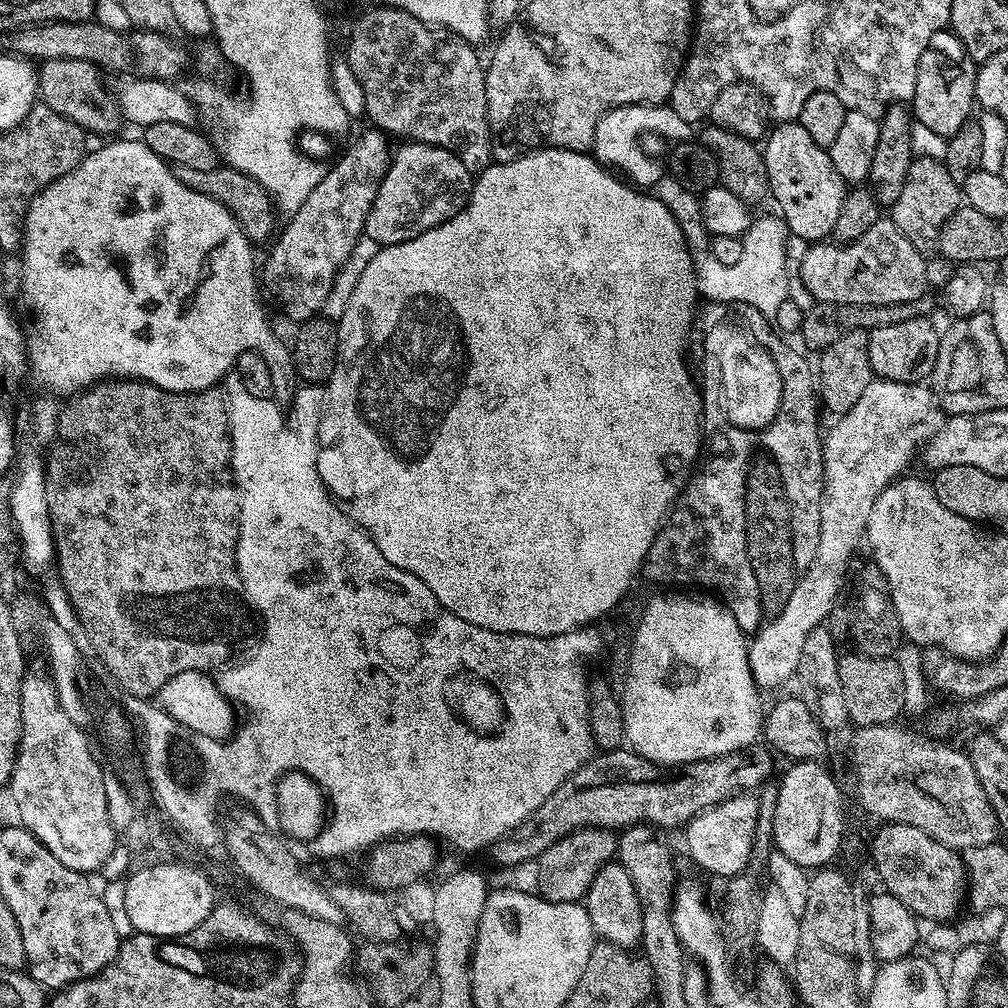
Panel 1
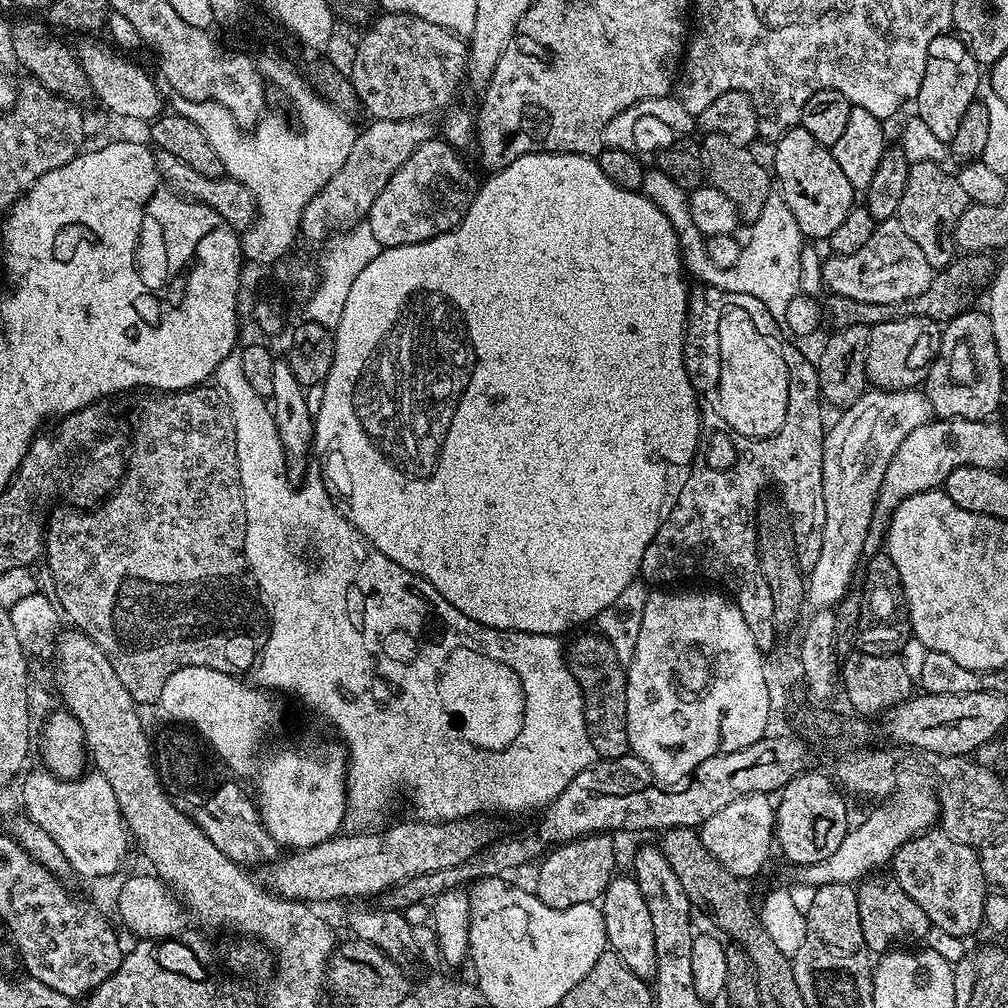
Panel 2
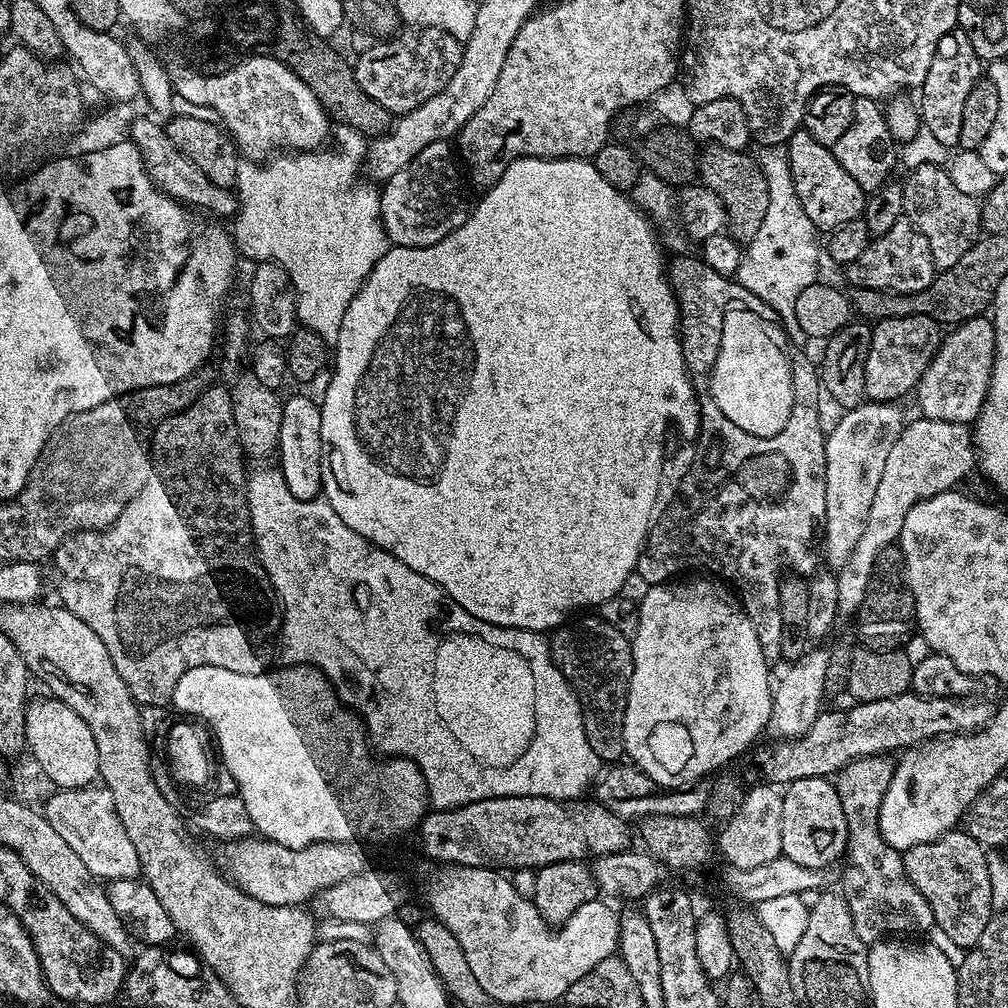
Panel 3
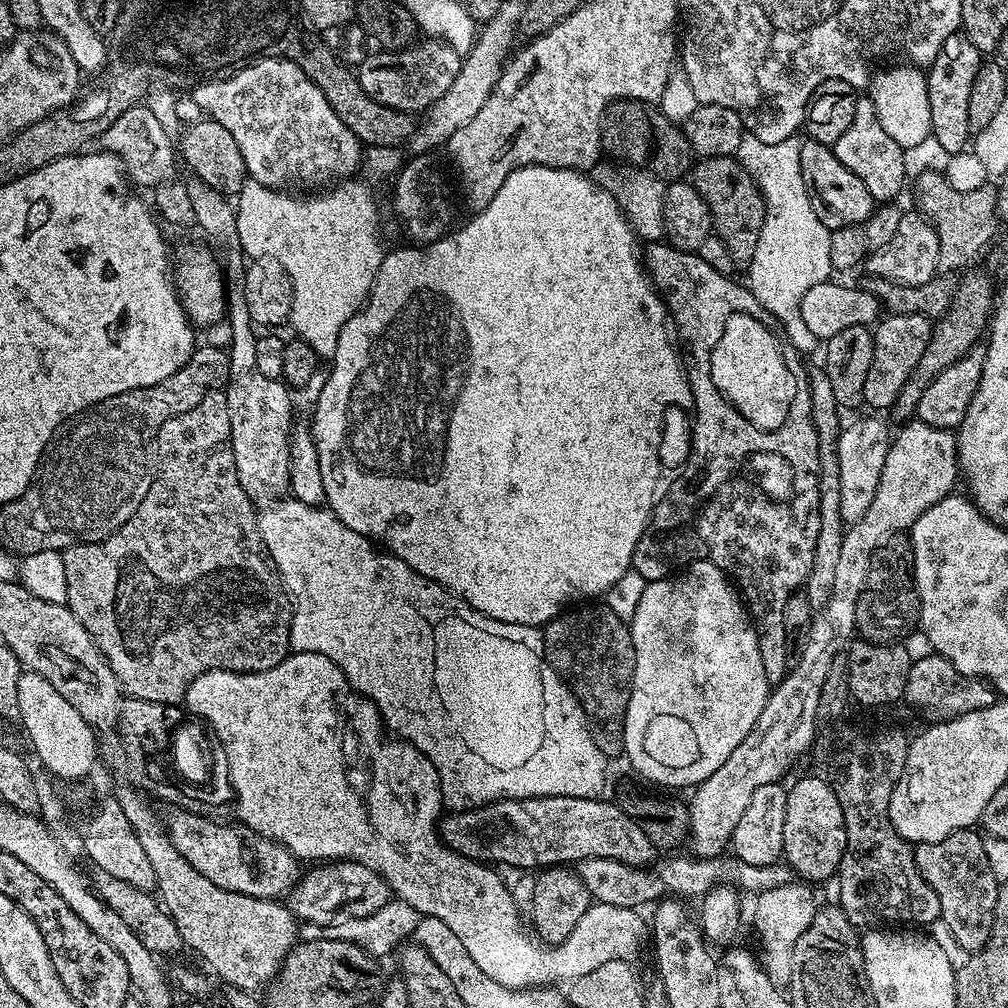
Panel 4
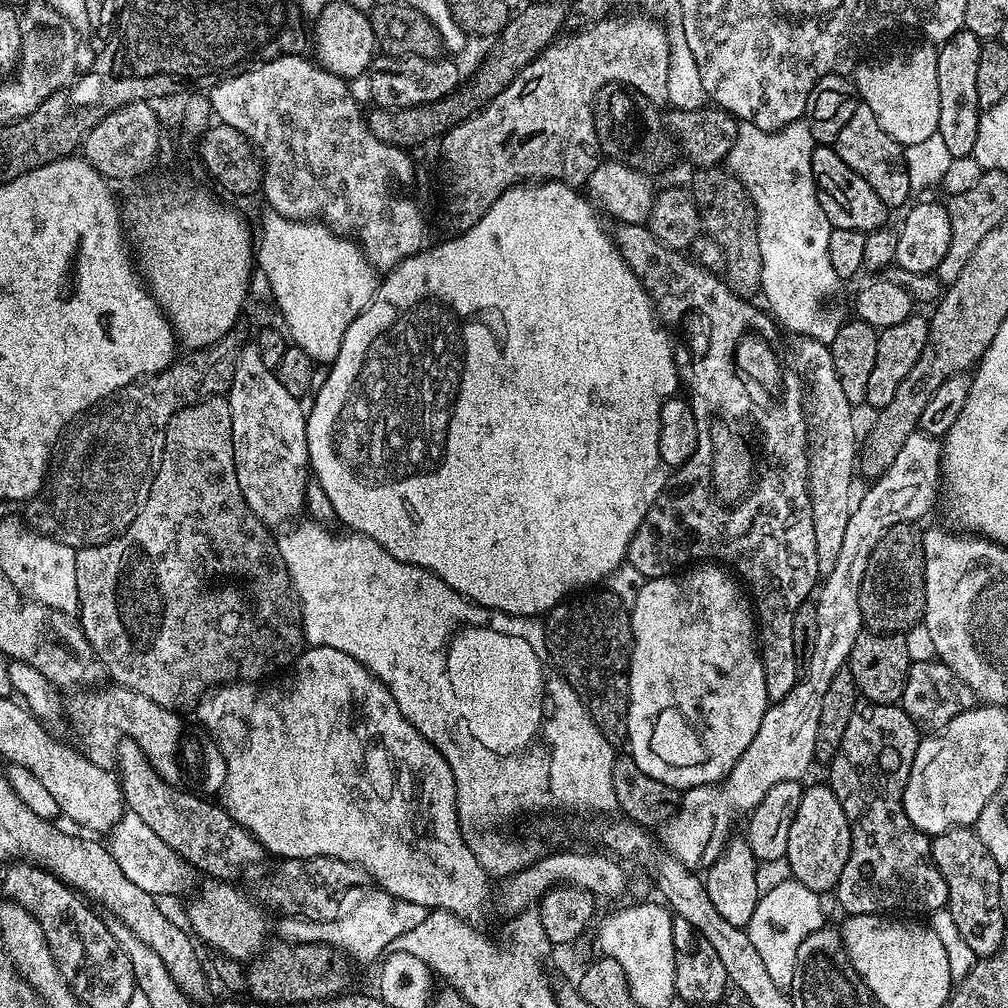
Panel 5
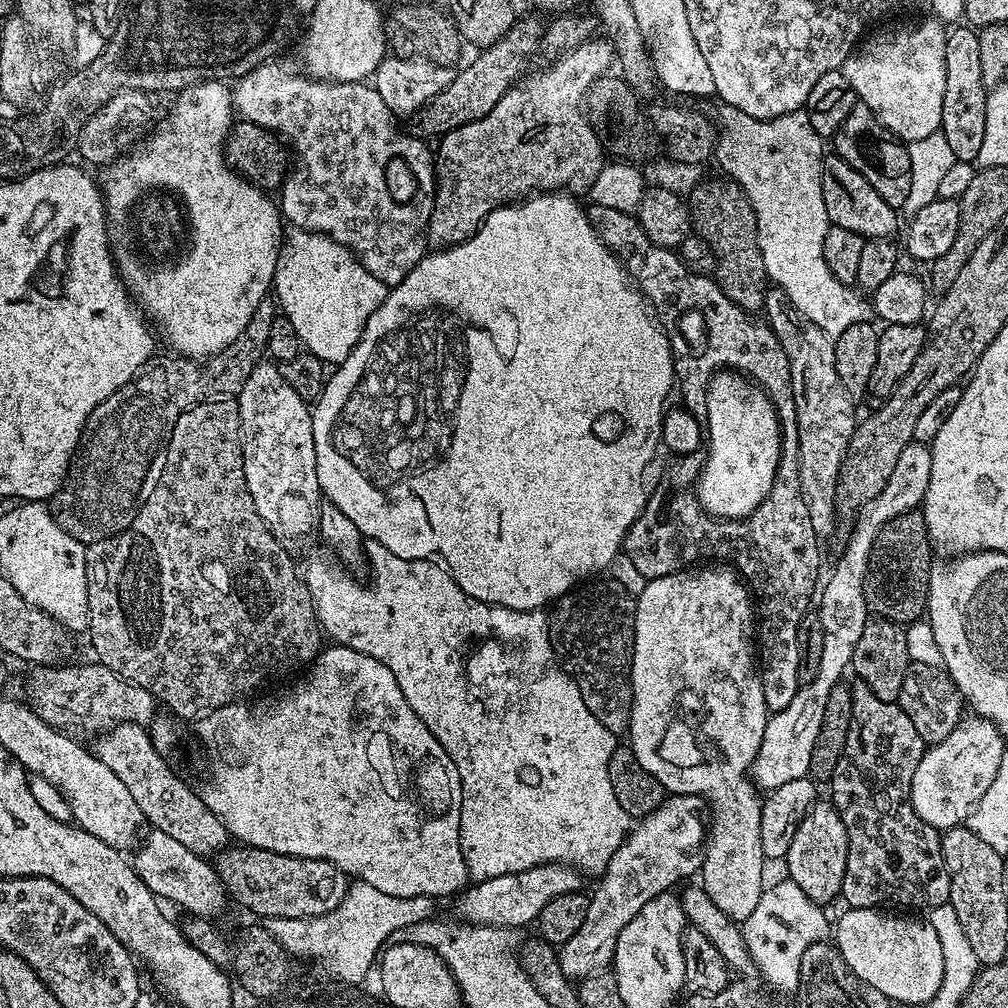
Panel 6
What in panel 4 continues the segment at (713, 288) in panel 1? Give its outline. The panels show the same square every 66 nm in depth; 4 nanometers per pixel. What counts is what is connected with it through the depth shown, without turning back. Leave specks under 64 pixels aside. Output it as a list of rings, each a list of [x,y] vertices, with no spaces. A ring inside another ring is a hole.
[[[748,134],[740,143],[738,153],[740,165],[752,175],[764,196],[764,225],[762,234],[758,234],[758,246],[754,246],[754,254],[750,261],[752,269],[748,272],[746,287],[754,294],[754,298],[758,298],[758,302],[769,317],[772,315],[774,319],[780,320],[781,326],[788,331],[788,336],[792,340],[800,340],[809,335],[807,326],[803,324],[800,317],[802,298],[812,286],[827,281],[834,272],[830,262],[832,234],[830,229],[818,218],[816,207],[812,205],[812,194],[802,174],[800,145],[801,141],[796,136],[786,138],[777,144],[767,144],[758,137]]]

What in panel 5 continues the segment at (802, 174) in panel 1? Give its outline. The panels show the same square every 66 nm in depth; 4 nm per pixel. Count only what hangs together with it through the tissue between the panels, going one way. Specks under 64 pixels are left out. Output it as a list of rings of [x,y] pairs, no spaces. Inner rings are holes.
[[[818,146],[812,155],[812,169],[816,179],[816,193],[822,202],[822,210],[826,210],[826,218],[832,223],[833,228],[845,228],[846,230],[858,230],[865,234],[885,227],[889,223],[890,210],[874,194],[874,186],[862,178],[836,153],[835,147]]]

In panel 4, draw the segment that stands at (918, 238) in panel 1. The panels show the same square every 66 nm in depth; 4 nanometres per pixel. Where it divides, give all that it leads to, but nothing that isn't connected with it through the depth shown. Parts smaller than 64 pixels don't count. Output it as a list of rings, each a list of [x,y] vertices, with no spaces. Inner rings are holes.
[[[921,172],[915,177],[916,204],[919,215],[929,220],[938,234],[938,269],[944,274],[959,273],[959,268],[964,268],[988,244],[988,224],[997,223],[996,214],[996,188],[985,186],[980,189],[967,191],[954,190],[947,182],[944,172]]]

